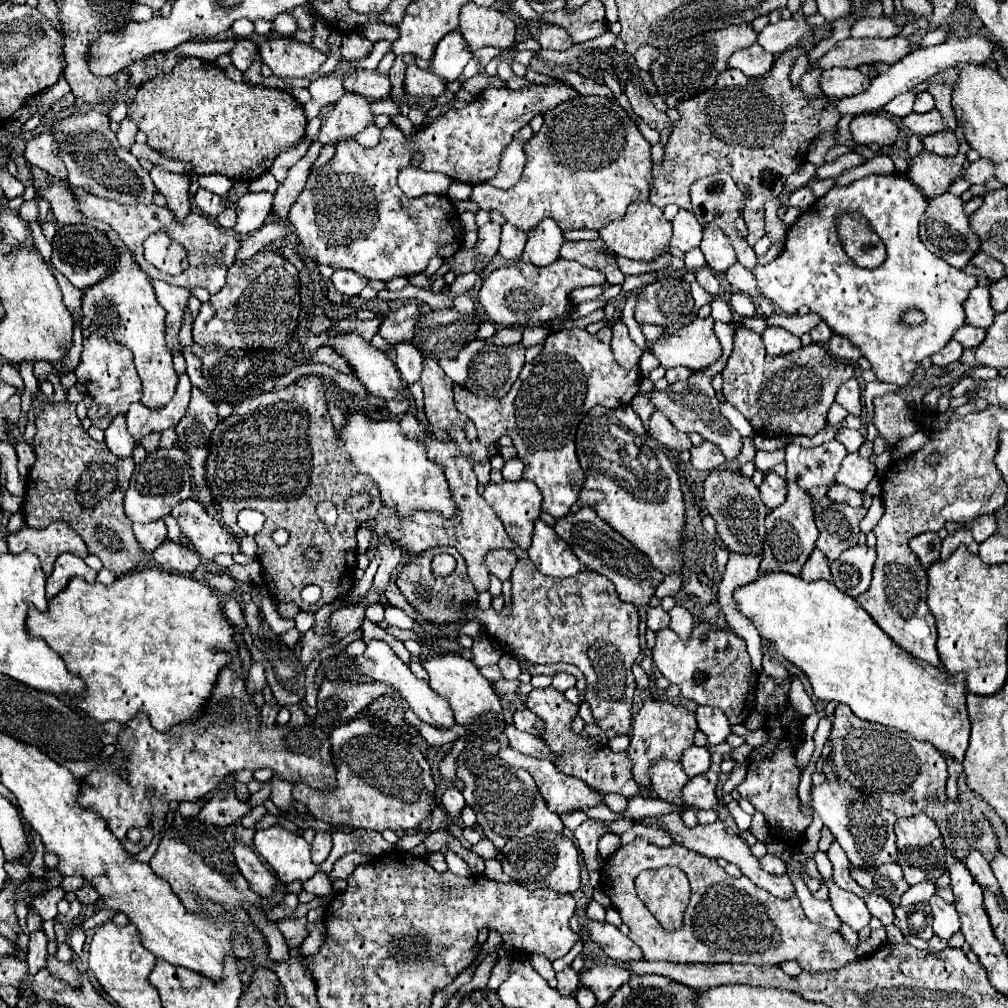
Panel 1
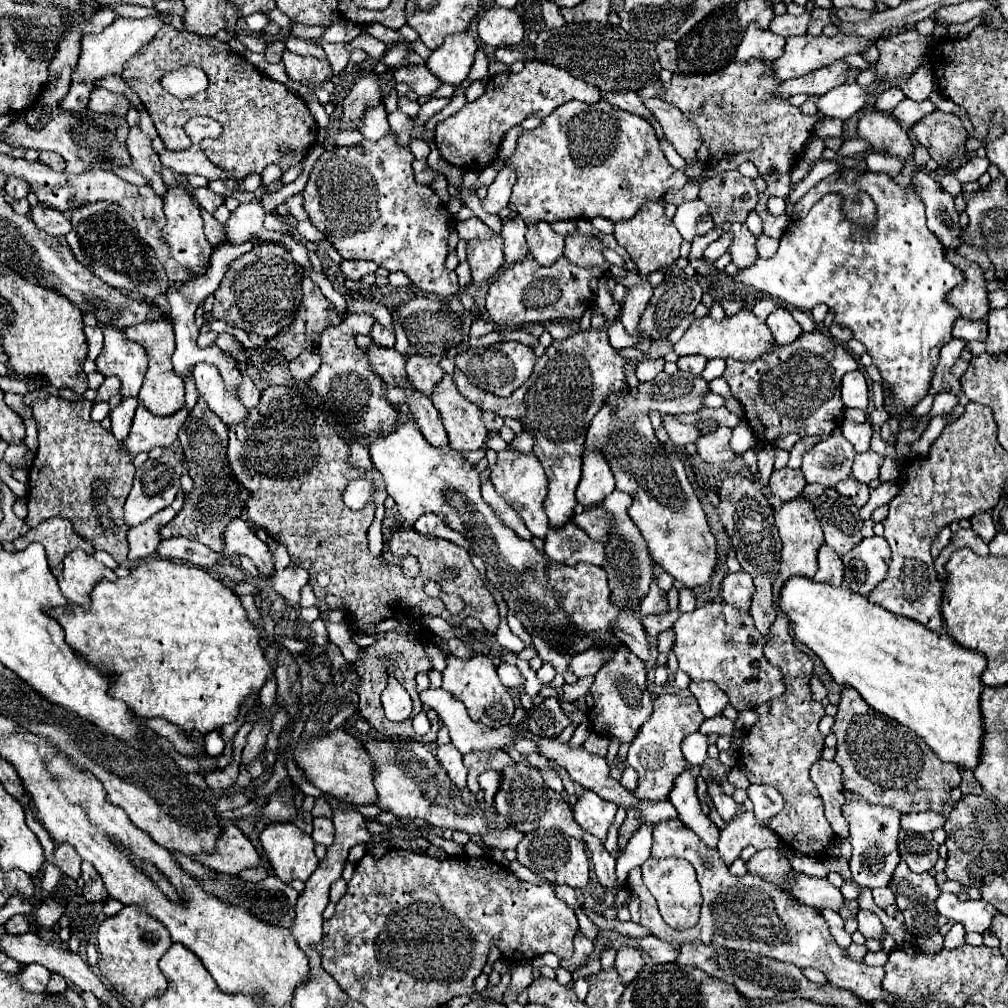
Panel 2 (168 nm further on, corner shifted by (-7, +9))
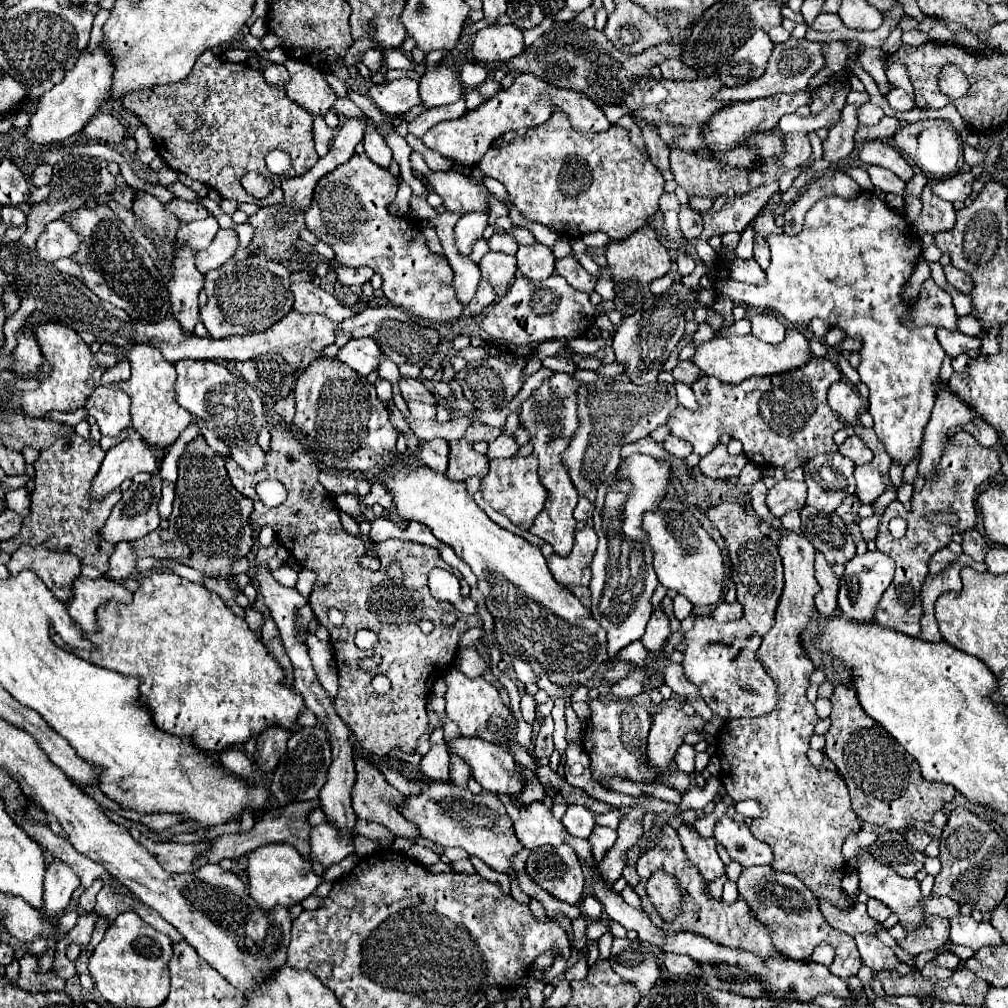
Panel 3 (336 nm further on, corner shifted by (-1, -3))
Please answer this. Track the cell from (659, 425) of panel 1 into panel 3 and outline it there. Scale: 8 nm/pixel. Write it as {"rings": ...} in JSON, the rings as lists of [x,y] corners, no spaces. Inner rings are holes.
{"rings":[[[669,436],[669,438],[663,442],[663,448],[665,448],[669,454],[677,456],[677,458],[687,458],[687,456],[693,452],[693,450],[691,450],[691,444],[685,442],[685,440],[681,440],[681,438],[677,438],[677,436]]]}

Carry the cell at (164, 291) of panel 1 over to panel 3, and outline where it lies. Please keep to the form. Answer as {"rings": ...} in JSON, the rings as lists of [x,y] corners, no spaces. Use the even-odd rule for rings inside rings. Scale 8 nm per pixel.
{"rings":[[[181,360],[175,364],[177,382],[175,382],[175,398],[177,404],[187,408],[193,416],[199,416],[207,422],[209,430],[213,430],[225,442],[229,440],[257,440],[257,430],[263,424],[263,402],[257,392],[237,374],[231,374],[223,366],[213,361]]]}

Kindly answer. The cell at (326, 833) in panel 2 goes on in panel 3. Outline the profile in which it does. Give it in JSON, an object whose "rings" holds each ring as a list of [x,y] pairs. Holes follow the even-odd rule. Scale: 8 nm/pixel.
{"rings":[[[327,822],[313,826],[313,830],[311,830],[311,856],[313,856],[313,860],[317,860],[325,868],[329,868],[331,864],[341,862],[351,852],[353,852],[351,840],[341,830],[329,826]]]}

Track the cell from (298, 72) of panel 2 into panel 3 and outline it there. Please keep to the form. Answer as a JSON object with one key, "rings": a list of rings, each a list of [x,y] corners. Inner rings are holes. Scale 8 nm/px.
{"rings":[[[289,58],[285,62],[289,70],[289,82],[285,84],[287,96],[303,106],[311,114],[325,114],[337,100],[335,92],[325,82],[325,72],[317,66]]]}

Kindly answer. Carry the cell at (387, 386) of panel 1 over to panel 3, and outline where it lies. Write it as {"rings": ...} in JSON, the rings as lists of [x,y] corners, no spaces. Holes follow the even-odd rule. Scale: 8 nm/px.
{"rings":[[[429,440],[421,444],[421,460],[429,468],[437,472],[445,472],[447,468],[447,456],[449,456],[449,444],[445,440]]]}

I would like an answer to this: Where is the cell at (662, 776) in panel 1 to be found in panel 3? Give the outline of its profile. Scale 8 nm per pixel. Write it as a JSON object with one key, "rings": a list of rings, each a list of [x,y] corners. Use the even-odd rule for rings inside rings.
{"rings":[[[683,822],[679,824],[677,832],[679,832],[681,844],[685,848],[685,854],[699,868],[699,872],[705,874],[707,882],[713,882],[715,878],[725,874],[725,864],[717,856],[715,838],[703,838],[701,834],[697,834],[693,828],[689,828]]]}

